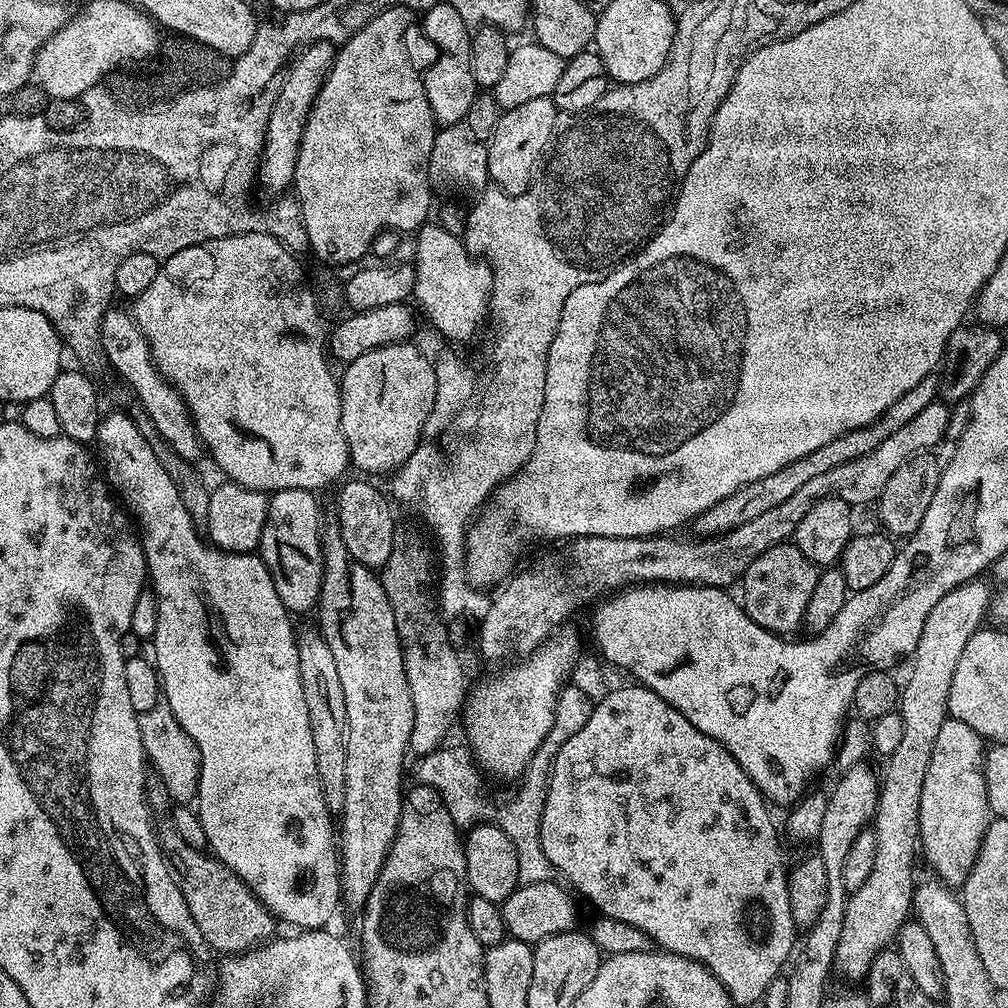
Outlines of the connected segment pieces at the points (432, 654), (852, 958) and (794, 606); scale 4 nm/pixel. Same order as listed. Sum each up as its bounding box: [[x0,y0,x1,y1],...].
[[399,636,468,757],[836,579,990,981],[742,543,820,634]]

